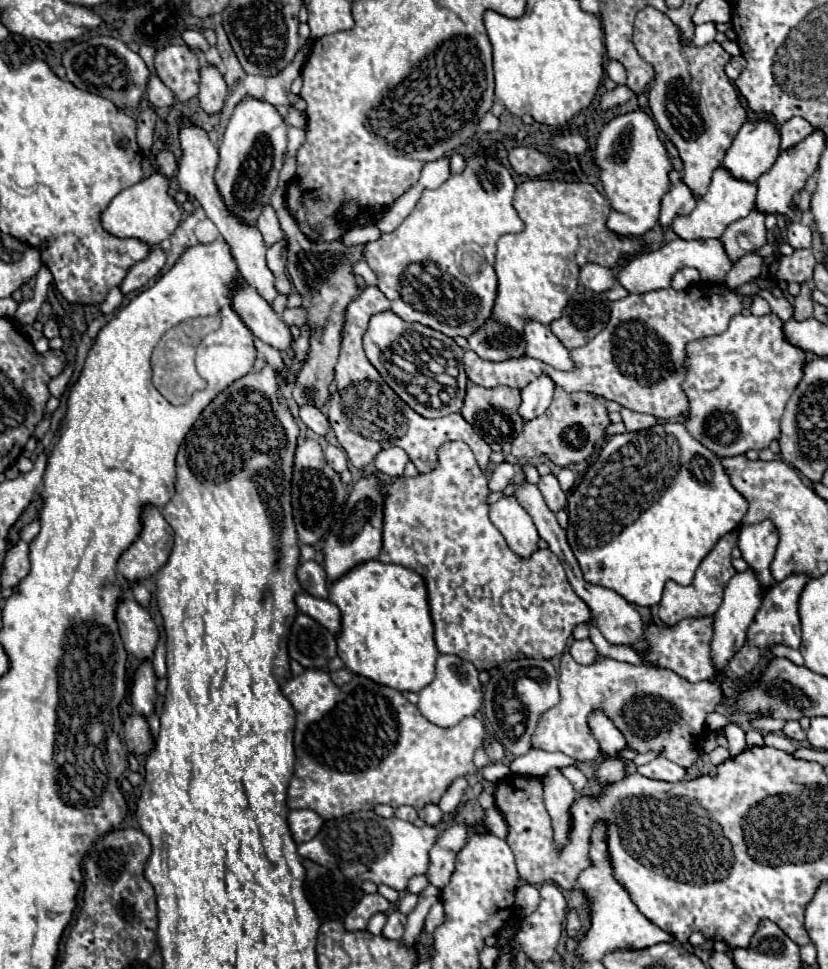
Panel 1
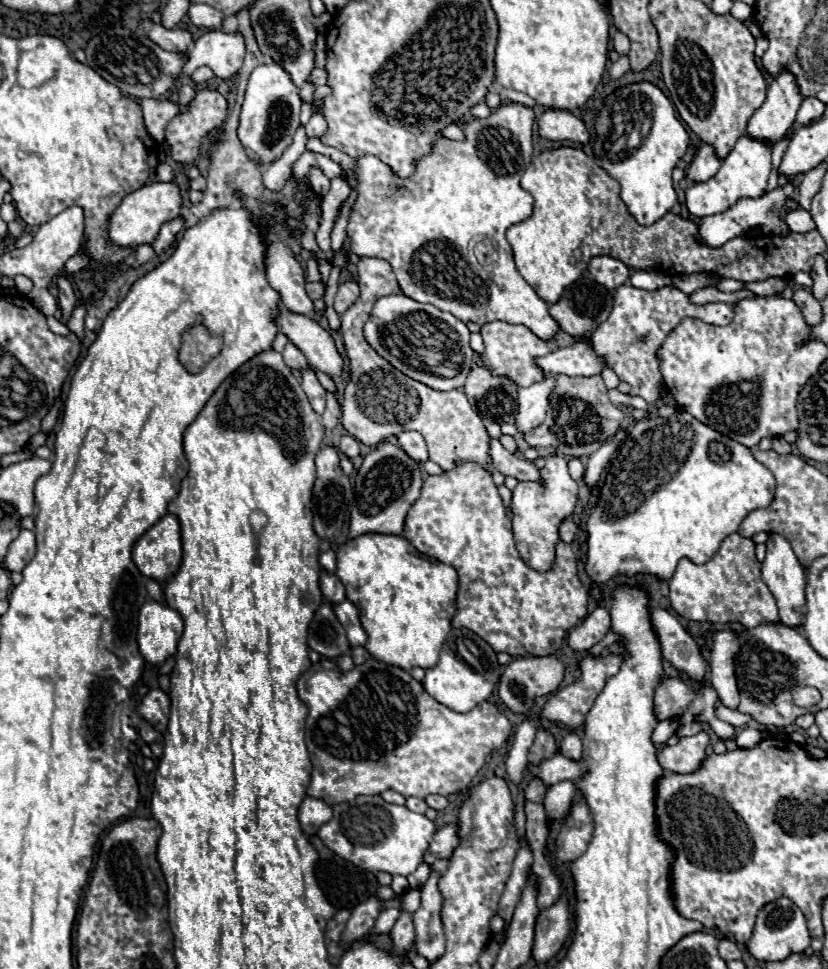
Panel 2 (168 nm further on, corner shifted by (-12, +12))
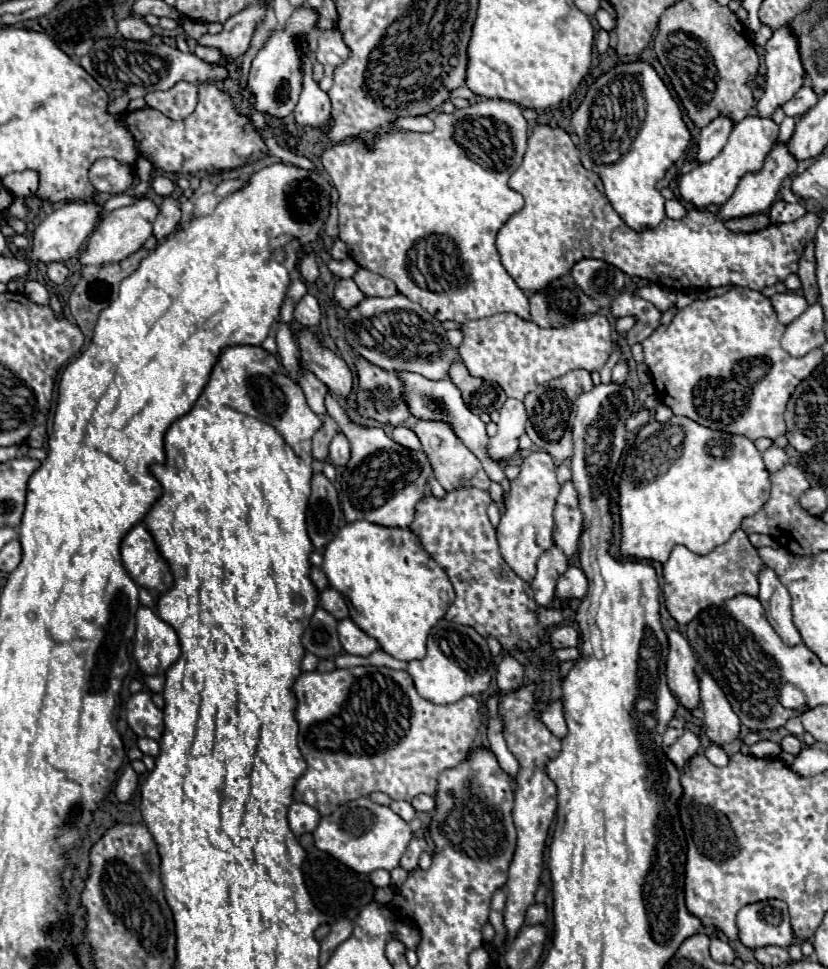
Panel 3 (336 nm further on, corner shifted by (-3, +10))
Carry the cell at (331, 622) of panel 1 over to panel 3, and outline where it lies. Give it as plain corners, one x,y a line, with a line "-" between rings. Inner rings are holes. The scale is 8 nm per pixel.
353,620
339,622
339,640
345,652
355,656
371,656
375,650
379,650
379,642
365,634

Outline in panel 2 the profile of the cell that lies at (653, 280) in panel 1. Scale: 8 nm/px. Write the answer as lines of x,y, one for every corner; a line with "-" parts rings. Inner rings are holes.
786,184
784,188
776,188
772,192
766,192
758,200
744,198
744,200
736,202
736,206
732,206
732,210
726,210
724,214
714,214
714,216
702,218
698,224
698,236
696,236
698,242
708,248
722,248
728,240
744,236
750,228
764,228
764,234
786,236
790,230
788,230
786,222
780,218
780,210
784,208
784,202
792,194
792,190
794,190
794,186

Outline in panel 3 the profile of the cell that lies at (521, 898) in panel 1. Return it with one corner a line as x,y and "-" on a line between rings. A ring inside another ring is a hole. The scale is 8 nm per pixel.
533,904
527,914
525,914
525,924
543,924
547,918
547,912
545,912
545,906
543,904

